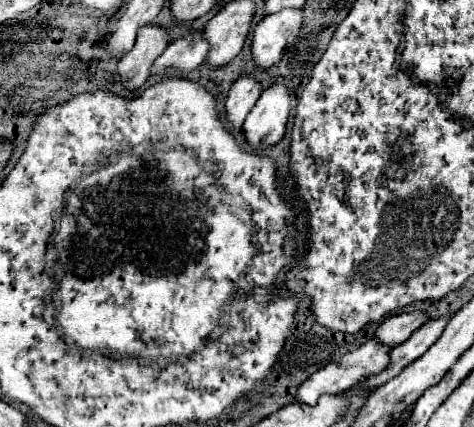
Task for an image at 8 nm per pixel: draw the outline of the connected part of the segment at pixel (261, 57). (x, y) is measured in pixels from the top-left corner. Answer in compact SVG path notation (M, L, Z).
M288 7L274 15L266 15L254 29L252 57L260 67L280 61L284 49L294 41L304 19L304 7Z

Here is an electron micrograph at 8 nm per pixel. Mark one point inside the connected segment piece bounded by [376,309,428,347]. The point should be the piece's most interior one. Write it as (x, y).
(395, 330)

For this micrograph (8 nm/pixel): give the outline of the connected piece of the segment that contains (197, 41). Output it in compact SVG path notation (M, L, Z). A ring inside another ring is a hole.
M186 31L180 39L172 41L164 53L154 61L152 73L164 73L168 67L178 71L192 71L204 63L210 51L204 31Z

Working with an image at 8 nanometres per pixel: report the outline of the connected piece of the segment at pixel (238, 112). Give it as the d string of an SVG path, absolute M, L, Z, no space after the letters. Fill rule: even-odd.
M252 75L238 77L238 81L232 85L226 99L226 117L234 127L242 127L246 115L256 105L260 93L262 93L262 87Z

